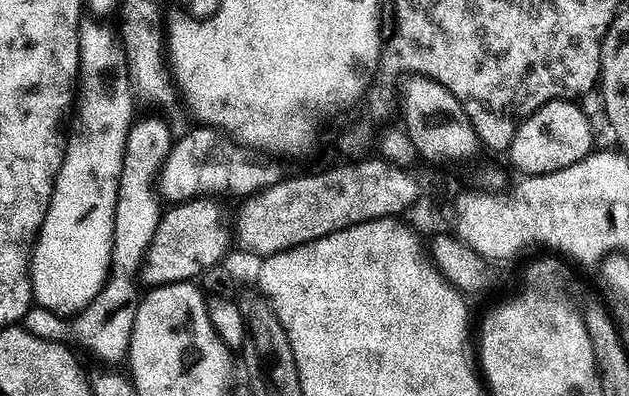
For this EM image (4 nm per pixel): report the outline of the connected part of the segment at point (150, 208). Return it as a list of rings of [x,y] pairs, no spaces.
[[[158,119],[135,120],[128,131],[114,216],[112,265],[117,272],[106,282],[96,299],[92,299],[92,303],[88,303],[88,307],[76,317],[76,321],[82,324],[87,339],[94,341],[94,353],[102,361],[118,361],[121,357],[123,360],[130,351],[132,327],[136,323],[140,300],[136,278],[164,212],[156,192],[156,176],[170,153],[171,144],[172,136],[170,137],[165,125]]]

